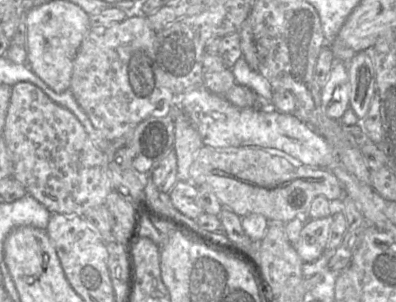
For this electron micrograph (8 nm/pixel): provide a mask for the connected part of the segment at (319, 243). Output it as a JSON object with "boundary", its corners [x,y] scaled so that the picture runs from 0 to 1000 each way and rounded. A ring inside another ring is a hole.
{"boundary":[[[841,719],[778,725],[747,808],[737,808],[768,871],[801,861],[826,811]]]}

